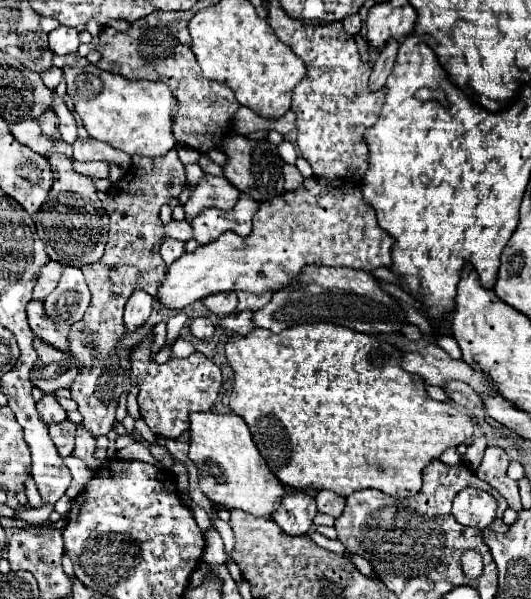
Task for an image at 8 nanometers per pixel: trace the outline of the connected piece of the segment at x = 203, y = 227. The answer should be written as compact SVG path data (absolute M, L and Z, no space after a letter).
M245 193L239 195L239 201L231 211L221 211L215 207L205 209L203 213L191 219L193 239L199 245L207 245L215 241L219 235L223 235L225 231L233 231L241 237L247 237L253 229L251 221L257 209L259 209L259 201L255 201L251 195Z

